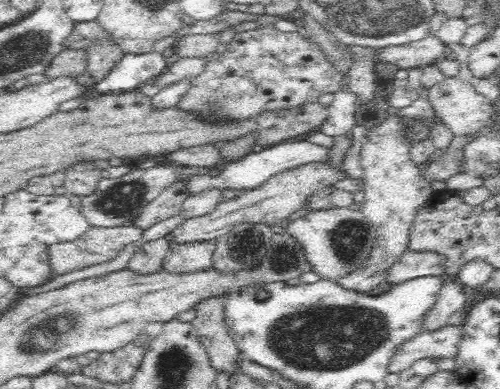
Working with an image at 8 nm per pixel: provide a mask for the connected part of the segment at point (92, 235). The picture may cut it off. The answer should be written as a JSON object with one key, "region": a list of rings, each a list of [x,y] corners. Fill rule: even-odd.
{"region":[[[94,226],[88,229],[84,234],[81,234],[73,241],[64,241],[56,244],[51,244],[47,248],[47,260],[54,276],[60,276],[73,270],[82,270],[86,266],[92,266],[100,262],[110,261],[119,253],[126,244],[137,241],[142,236],[142,230],[130,226],[114,226],[114,227],[100,227]]]}

